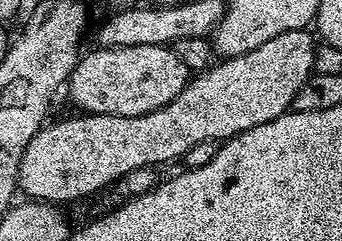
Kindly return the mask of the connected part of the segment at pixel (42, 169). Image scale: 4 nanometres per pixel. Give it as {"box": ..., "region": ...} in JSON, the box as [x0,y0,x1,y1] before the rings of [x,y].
{"box":[17,28,318,206],"region":[[[300,28],[299,30],[287,30],[287,34],[279,34],[276,38],[270,38],[268,42],[263,42],[263,46],[255,46],[255,50],[247,50],[247,54],[239,54],[238,56],[230,56],[222,59],[220,62],[214,63],[203,72],[198,72],[190,79],[189,85],[181,91],[175,98],[171,98],[171,102],[167,106],[163,106],[159,110],[151,110],[147,114],[139,114],[138,116],[112,116],[111,114],[103,114],[102,116],[94,116],[92,114],[73,114],[70,120],[57,120],[46,123],[35,134],[35,138],[31,138],[31,142],[27,142],[27,146],[23,150],[23,158],[19,162],[19,174],[17,175],[17,186],[24,195],[31,200],[39,200],[47,204],[56,204],[58,206],[66,206],[72,200],[85,200],[88,196],[93,196],[96,192],[101,192],[105,187],[112,185],[114,182],[122,180],[127,174],[131,174],[140,168],[153,168],[157,164],[169,164],[172,160],[180,161],[187,154],[187,150],[191,150],[191,146],[196,146],[198,142],[204,140],[215,140],[224,142],[233,136],[243,134],[243,130],[251,130],[251,126],[263,126],[263,122],[271,122],[275,118],[279,118],[285,112],[290,111],[293,106],[295,94],[299,94],[299,86],[303,86],[303,82],[307,82],[307,78],[312,76],[315,71],[317,62],[318,45],[312,31]]]}

